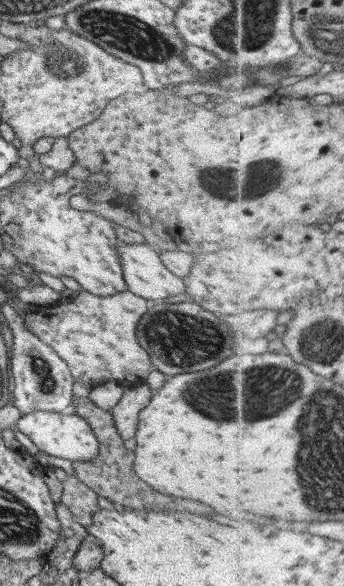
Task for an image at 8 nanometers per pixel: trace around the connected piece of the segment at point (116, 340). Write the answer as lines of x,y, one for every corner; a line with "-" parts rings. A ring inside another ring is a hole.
128,290
106,297
93,296
91,293
81,291
76,297
62,298
57,303
49,305
28,304
27,311
17,314
26,330
34,333
67,364
73,382
81,381
83,385
97,387
107,379
127,383
133,383
137,379
145,380
147,374
154,369
147,352
137,343
135,335
137,322
147,311
149,304
149,301
133,295

